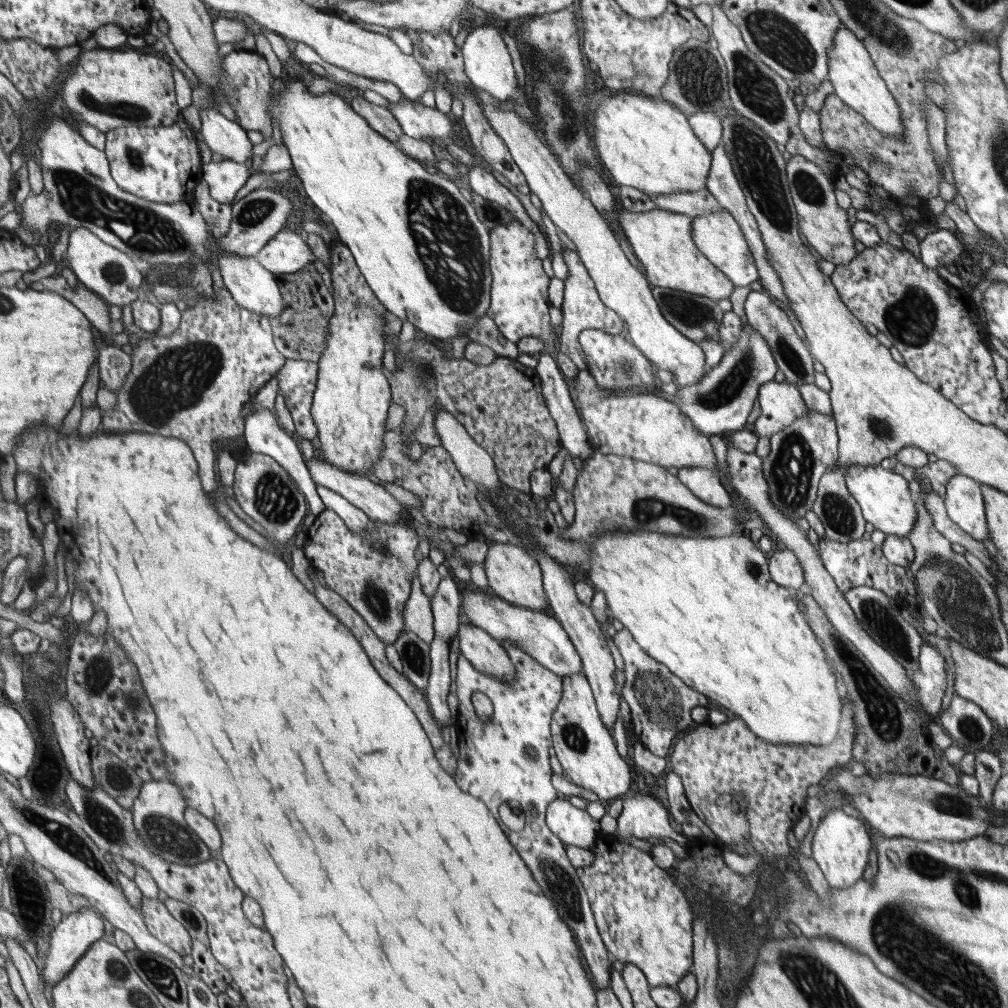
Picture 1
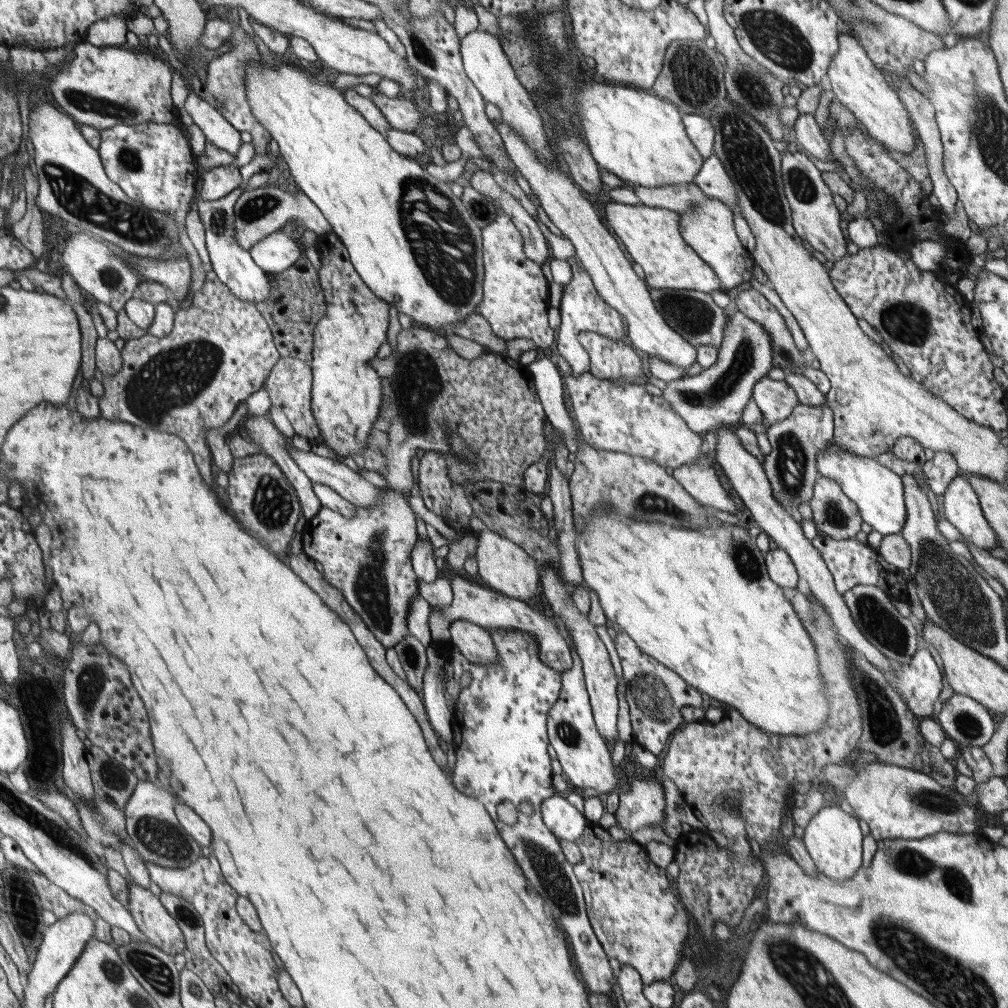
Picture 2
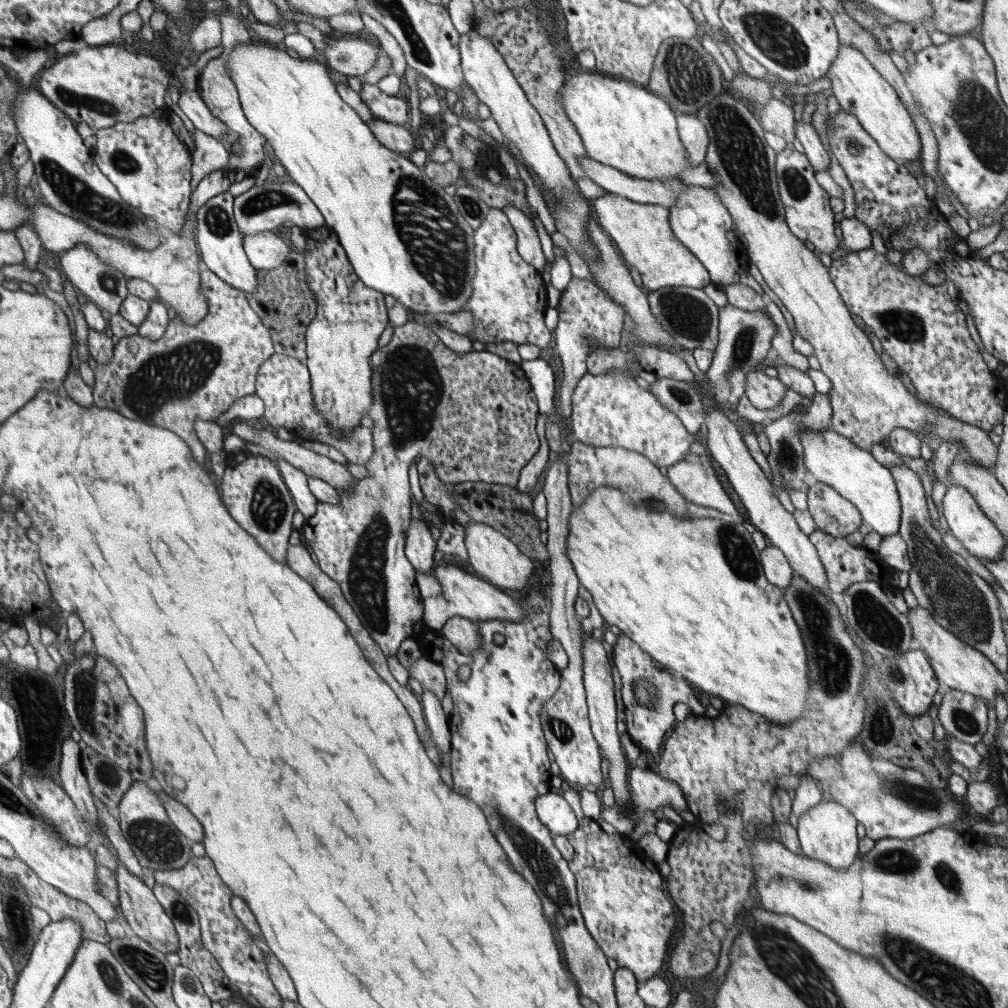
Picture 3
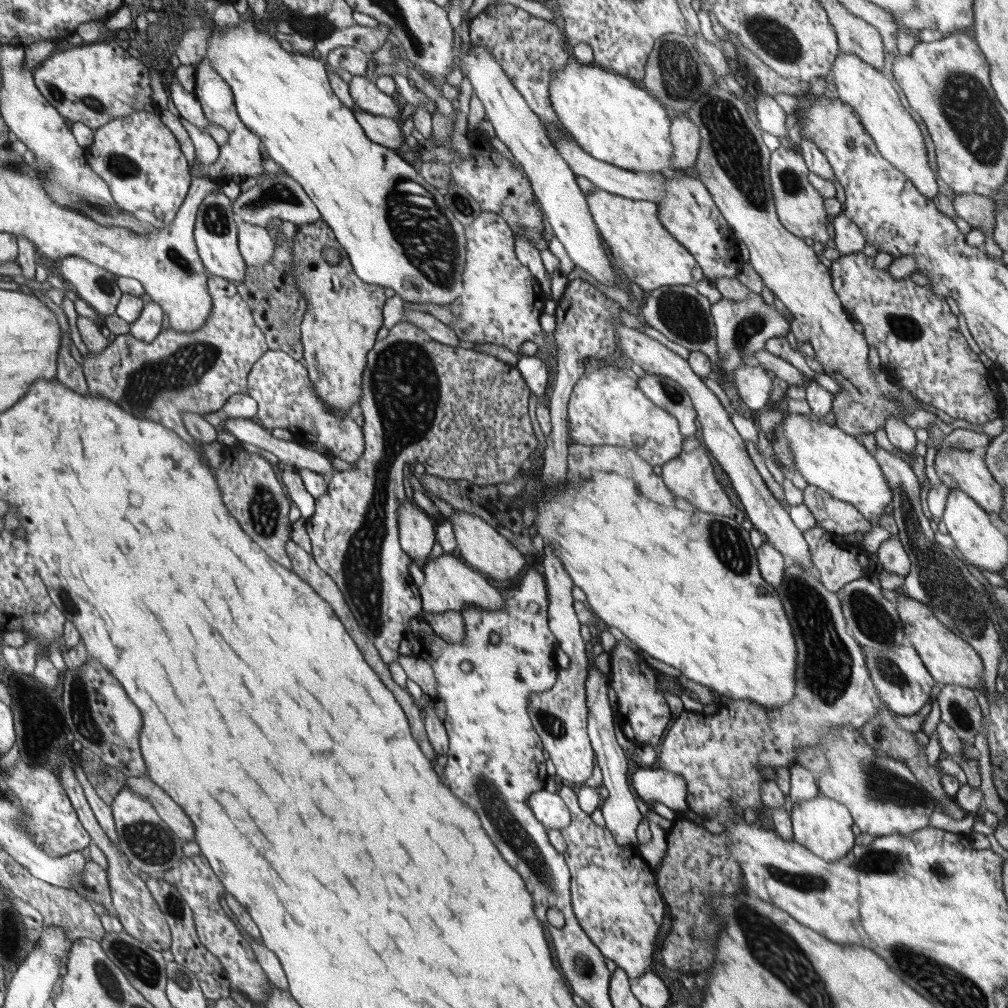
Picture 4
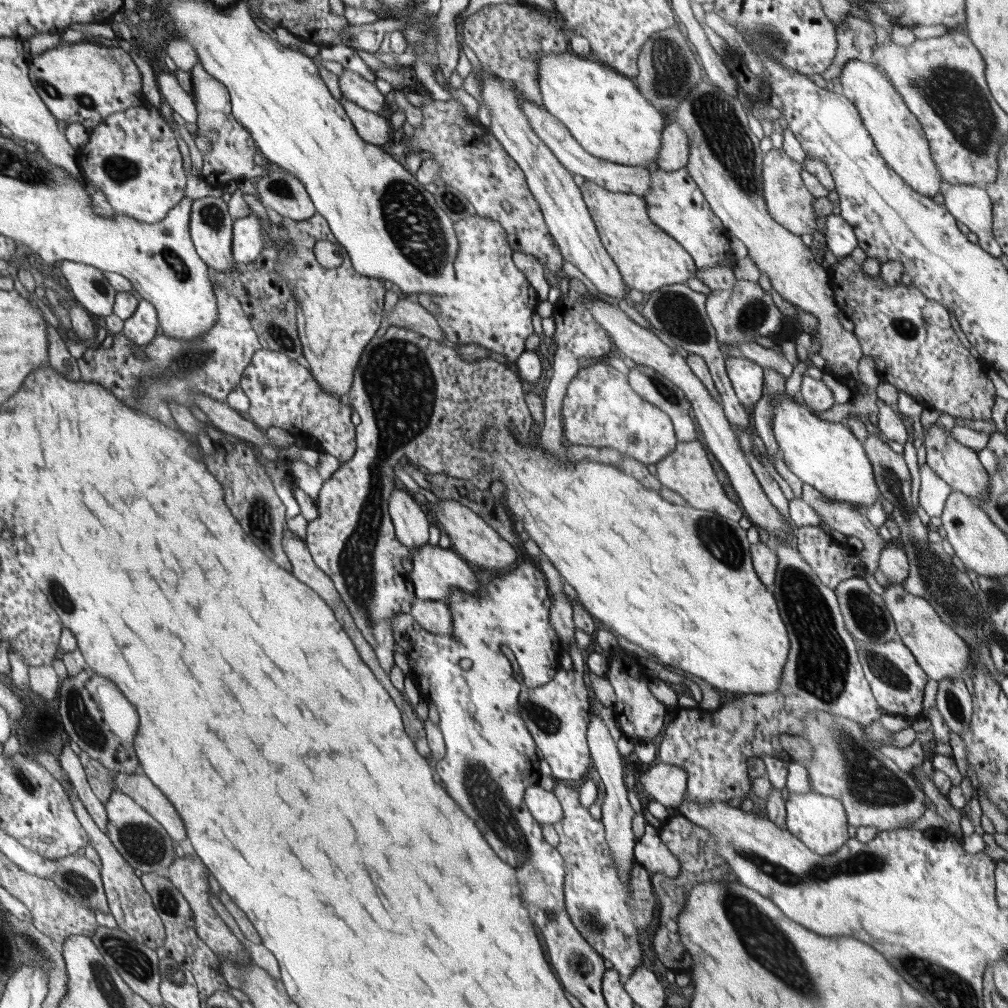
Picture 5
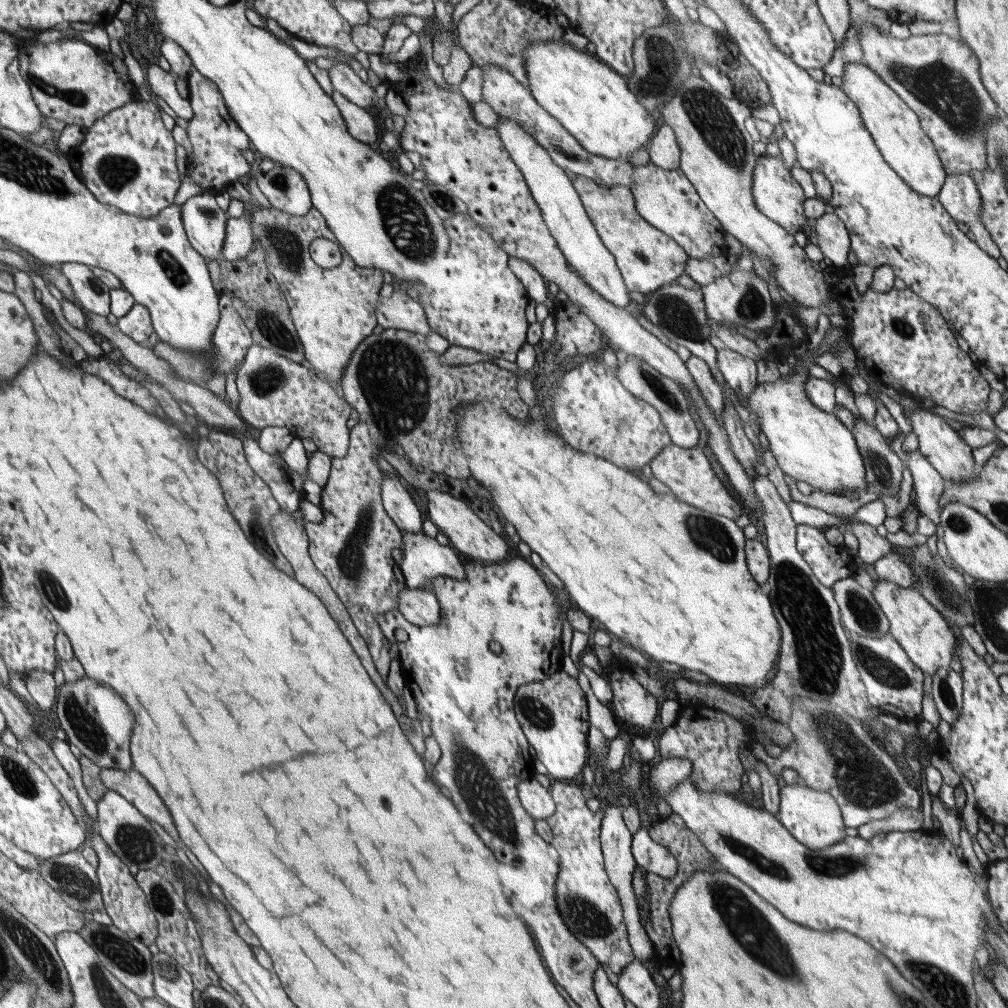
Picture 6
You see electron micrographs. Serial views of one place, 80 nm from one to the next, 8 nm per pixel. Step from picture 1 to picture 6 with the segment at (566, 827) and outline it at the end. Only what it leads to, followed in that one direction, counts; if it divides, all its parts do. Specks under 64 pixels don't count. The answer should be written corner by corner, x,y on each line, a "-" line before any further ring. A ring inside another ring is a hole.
532,776
518,783
516,790
519,790
519,798
532,819
546,821
555,814
557,806
550,790
541,786

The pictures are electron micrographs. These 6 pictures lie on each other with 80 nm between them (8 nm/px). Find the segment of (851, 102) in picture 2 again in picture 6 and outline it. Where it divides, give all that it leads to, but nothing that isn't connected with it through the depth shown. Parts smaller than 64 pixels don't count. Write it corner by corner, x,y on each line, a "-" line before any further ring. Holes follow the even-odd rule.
864,62
845,64
843,91
859,108
865,127
894,172
918,194
937,197
944,186
946,172
932,140
922,130
918,115

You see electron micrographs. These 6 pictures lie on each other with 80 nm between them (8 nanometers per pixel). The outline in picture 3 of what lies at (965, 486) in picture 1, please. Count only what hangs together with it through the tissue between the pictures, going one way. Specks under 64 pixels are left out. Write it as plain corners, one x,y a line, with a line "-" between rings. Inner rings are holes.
950,485
942,501
943,515
949,530
956,536
968,553
976,559
984,561
997,561
1002,559
1002,552
1006,548
1007,540
996,528
996,525
984,514
978,506
976,499
963,486

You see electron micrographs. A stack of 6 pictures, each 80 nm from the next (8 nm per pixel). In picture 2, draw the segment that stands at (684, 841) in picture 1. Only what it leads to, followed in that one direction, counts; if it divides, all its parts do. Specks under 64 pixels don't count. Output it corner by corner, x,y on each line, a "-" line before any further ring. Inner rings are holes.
639,776
635,778
631,784
630,792
623,792
619,798
619,807
615,816
618,821
618,827
624,829
625,832
636,832
642,828
654,826
662,826
665,820
665,803
666,791
662,784
650,778

